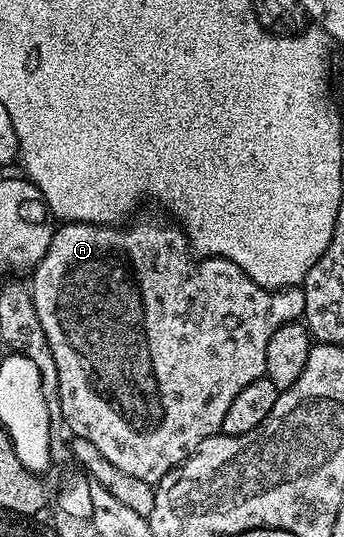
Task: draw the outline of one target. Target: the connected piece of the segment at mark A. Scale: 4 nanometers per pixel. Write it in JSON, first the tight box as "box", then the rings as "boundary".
{"box":[28,220,306,485],"boundary":[[[138,220],[135,224],[127,223],[125,226],[63,223],[55,231],[44,258],[40,258],[38,265],[32,269],[34,281],[28,284],[44,337],[55,358],[60,406],[75,437],[92,442],[92,446],[96,446],[96,450],[100,450],[100,454],[104,454],[104,458],[108,458],[116,470],[124,470],[124,474],[132,474],[132,478],[140,478],[140,482],[153,485],[157,485],[164,474],[168,474],[175,466],[183,464],[198,449],[200,442],[221,433],[224,414],[228,414],[228,406],[232,406],[236,394],[240,394],[244,386],[252,386],[252,382],[265,377],[268,341],[272,339],[272,334],[276,334],[276,330],[288,322],[301,321],[306,314],[301,287],[271,291],[252,282],[252,278],[248,278],[240,266],[225,260],[223,256],[199,258],[192,251],[181,227],[177,223],[169,223],[165,224],[162,220]]]}

